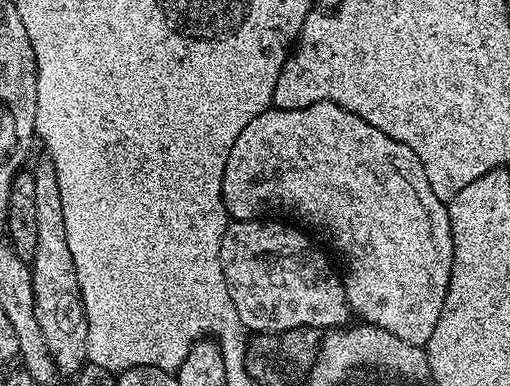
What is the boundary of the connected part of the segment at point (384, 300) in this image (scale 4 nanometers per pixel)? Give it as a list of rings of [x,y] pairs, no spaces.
[[[323,100],[314,106],[306,106],[298,110],[282,110],[271,107],[267,112],[258,114],[258,118],[254,118],[254,122],[250,122],[250,126],[246,126],[246,130],[242,130],[242,134],[238,134],[238,142],[234,142],[234,146],[230,146],[230,158],[226,158],[226,170],[222,174],[222,198],[232,220],[258,220],[275,214],[277,217],[287,217],[289,221],[299,222],[305,229],[317,228],[321,236],[319,239],[321,241],[328,240],[327,247],[333,253],[336,251],[344,259],[345,269],[343,268],[342,279],[344,299],[347,300],[349,309],[355,315],[357,312],[363,323],[373,324],[375,328],[390,333],[409,349],[419,350],[423,344],[430,342],[430,334],[434,334],[434,326],[438,326],[438,318],[442,314],[442,306],[446,302],[446,290],[450,286],[454,238],[450,234],[448,205],[438,198],[438,194],[434,194],[434,190],[430,190],[430,181],[426,179],[426,170],[422,170],[422,162],[418,162],[418,154],[414,154],[414,150],[410,150],[410,146],[390,138],[390,134],[382,134],[382,130],[378,130],[378,126],[370,126],[370,122],[358,118],[358,114],[337,104],[331,104],[329,100]]]

